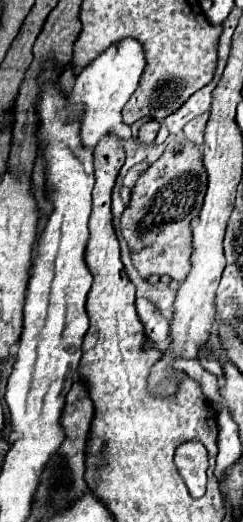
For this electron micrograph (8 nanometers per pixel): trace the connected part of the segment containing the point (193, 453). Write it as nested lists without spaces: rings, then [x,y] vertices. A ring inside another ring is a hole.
[[[198,440],[180,444],[174,456],[174,462],[178,466],[182,480],[186,482],[186,488],[190,490],[190,496],[192,498],[204,496],[206,470],[208,470],[208,454],[206,454],[204,444]]]

